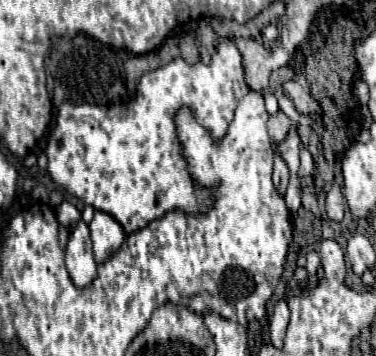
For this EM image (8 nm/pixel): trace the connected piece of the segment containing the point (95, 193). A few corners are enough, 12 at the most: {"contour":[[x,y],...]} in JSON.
{"contour":[[231,40],[175,58],[107,108],[69,104],[47,172],[127,234],[205,212],[179,106],[225,136],[243,82]]}

